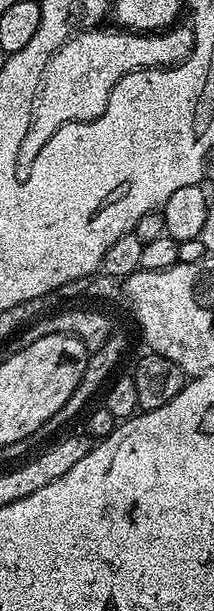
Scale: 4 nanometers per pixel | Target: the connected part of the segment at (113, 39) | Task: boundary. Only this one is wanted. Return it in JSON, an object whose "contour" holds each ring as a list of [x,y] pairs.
{"contour":[[[172,26],[155,34],[141,34],[131,30],[85,30],[69,38],[53,54],[44,68],[44,75],[39,77],[30,130],[26,130],[26,138],[22,138],[16,155],[17,178],[30,178],[34,158],[42,154],[42,146],[46,146],[46,142],[50,142],[50,138],[54,138],[62,126],[96,120],[108,111],[112,92],[123,81],[120,80],[123,76],[131,72],[143,73],[146,68],[171,68],[186,59],[196,44],[196,33],[191,27],[180,27]]]}

